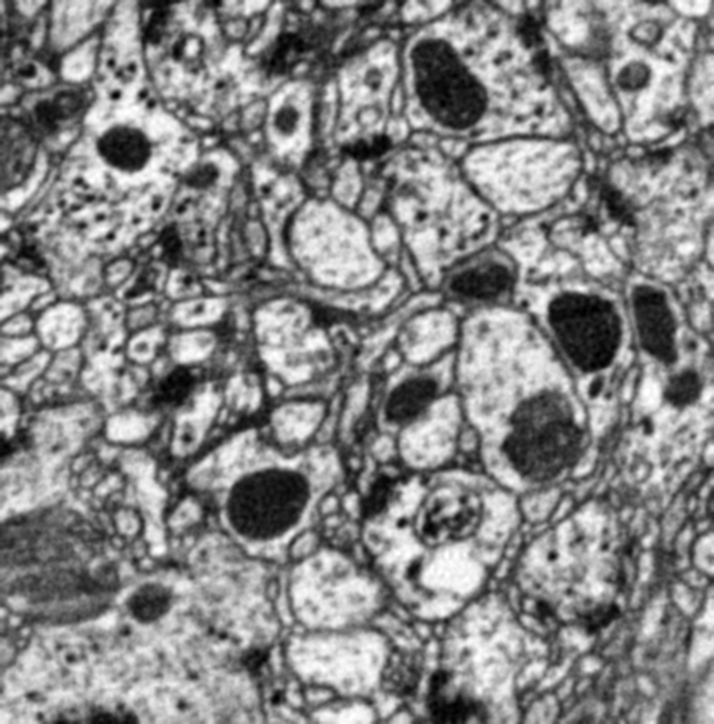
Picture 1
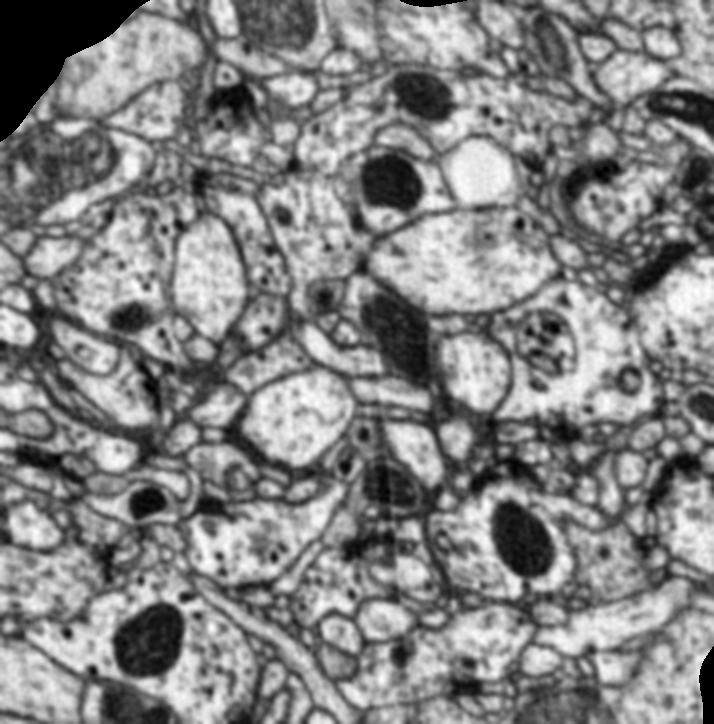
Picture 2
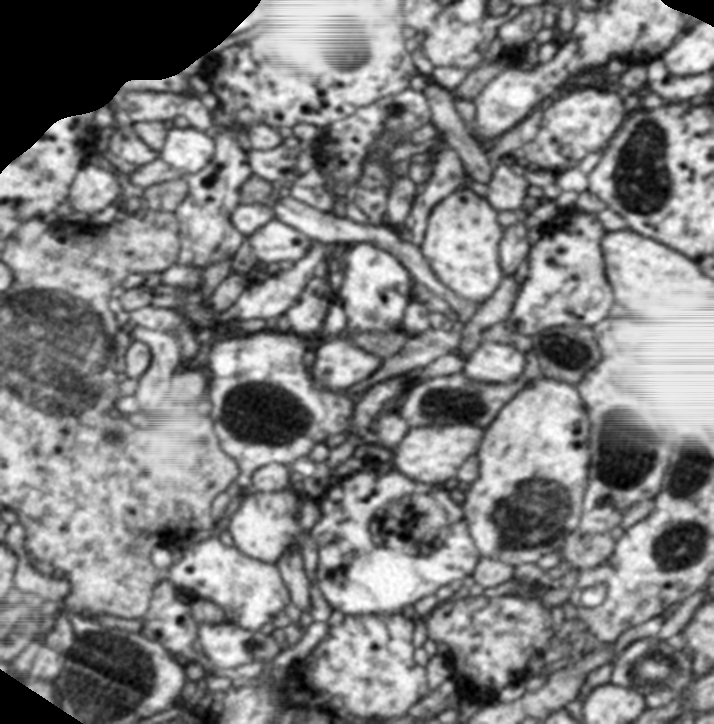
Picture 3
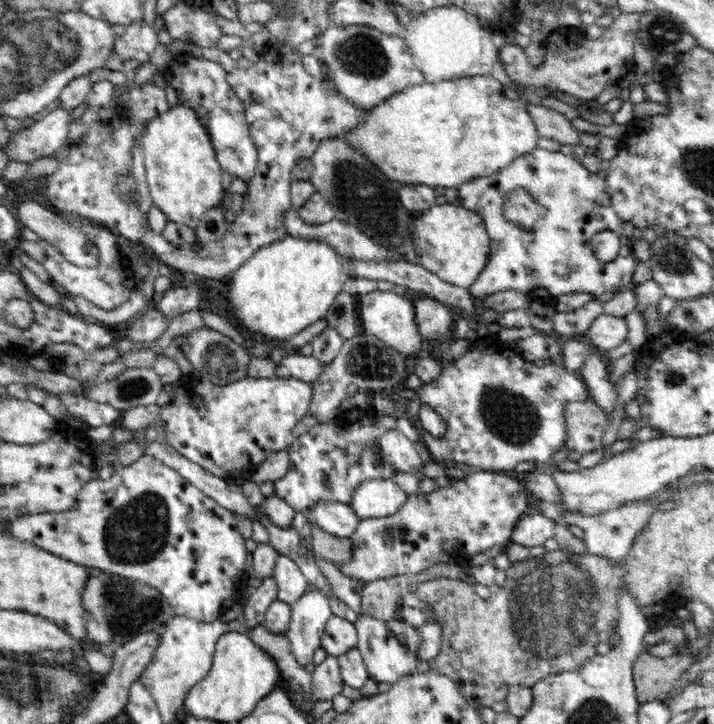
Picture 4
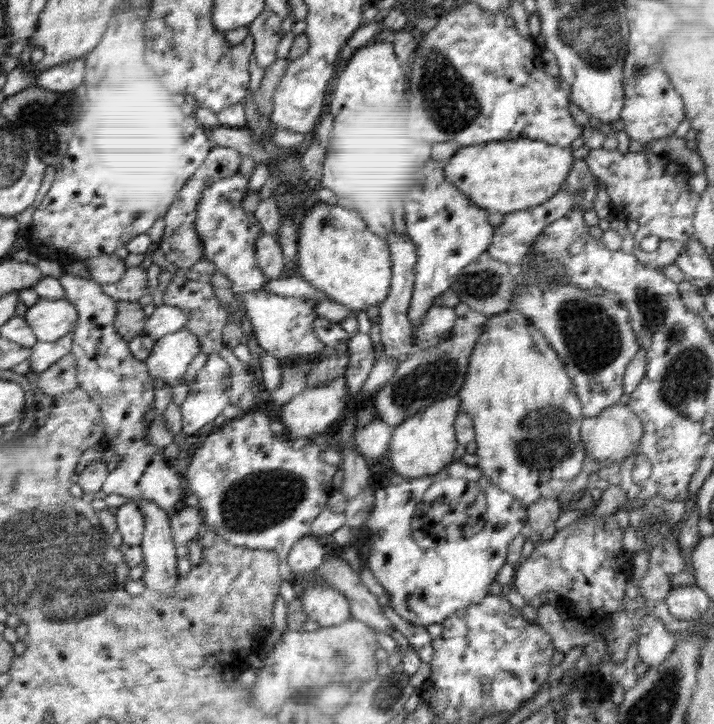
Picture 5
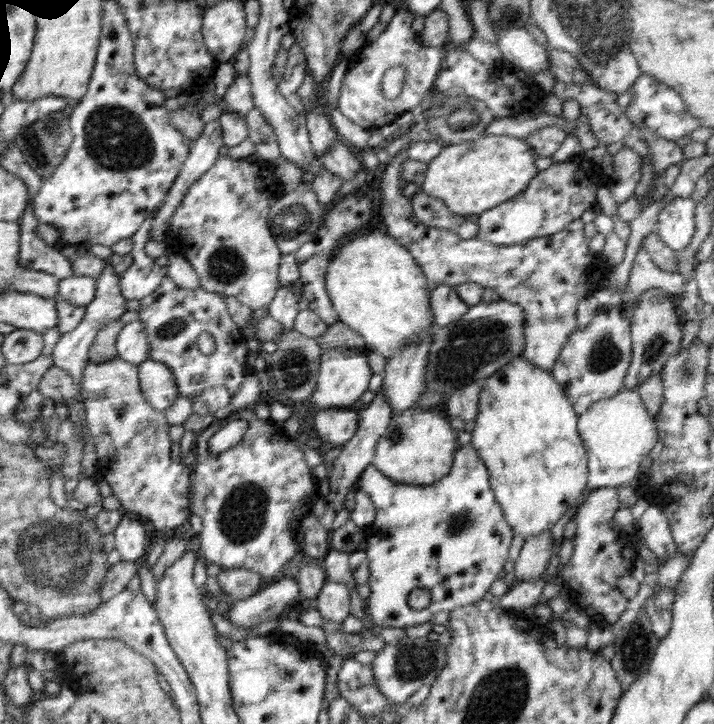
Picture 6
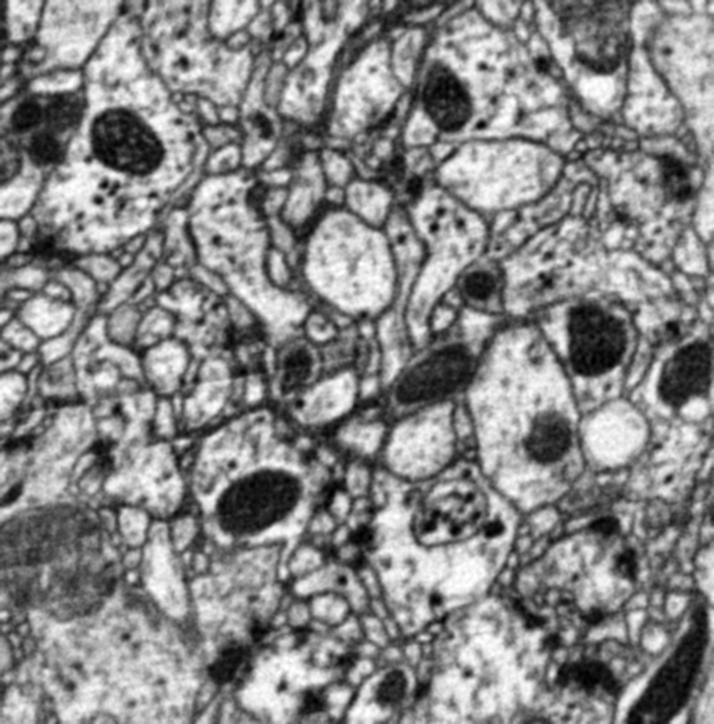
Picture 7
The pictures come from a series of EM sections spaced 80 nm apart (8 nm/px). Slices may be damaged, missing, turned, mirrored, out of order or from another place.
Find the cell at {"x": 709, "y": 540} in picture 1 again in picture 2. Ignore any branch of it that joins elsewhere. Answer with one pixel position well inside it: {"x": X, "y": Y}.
{"x": 625, "y": 74}

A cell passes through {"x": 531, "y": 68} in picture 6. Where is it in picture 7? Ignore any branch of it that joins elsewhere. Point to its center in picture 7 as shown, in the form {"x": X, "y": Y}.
{"x": 501, "y": 9}

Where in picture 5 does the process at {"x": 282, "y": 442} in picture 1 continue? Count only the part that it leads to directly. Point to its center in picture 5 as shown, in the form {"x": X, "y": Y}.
{"x": 313, "y": 411}

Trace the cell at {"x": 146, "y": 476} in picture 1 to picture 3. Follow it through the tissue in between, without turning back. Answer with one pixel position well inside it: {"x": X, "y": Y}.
{"x": 155, "y": 386}

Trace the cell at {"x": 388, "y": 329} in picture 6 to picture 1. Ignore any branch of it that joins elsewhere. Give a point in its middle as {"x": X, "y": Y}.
{"x": 333, "y": 246}

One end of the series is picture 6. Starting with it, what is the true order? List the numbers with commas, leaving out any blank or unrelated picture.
6, 4, 2, 7, 5, 3, 1

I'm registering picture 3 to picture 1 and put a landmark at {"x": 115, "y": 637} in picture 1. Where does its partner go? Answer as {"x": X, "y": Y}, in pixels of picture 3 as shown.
{"x": 64, "y": 446}

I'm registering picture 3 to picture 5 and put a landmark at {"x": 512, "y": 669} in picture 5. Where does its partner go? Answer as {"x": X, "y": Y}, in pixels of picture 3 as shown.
{"x": 378, "y": 690}

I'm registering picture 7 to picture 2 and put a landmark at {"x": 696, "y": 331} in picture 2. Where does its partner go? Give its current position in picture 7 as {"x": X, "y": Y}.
{"x": 473, "y": 663}

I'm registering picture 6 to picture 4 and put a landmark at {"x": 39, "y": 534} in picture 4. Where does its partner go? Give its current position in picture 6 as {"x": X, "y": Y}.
{"x": 113, "y": 42}

